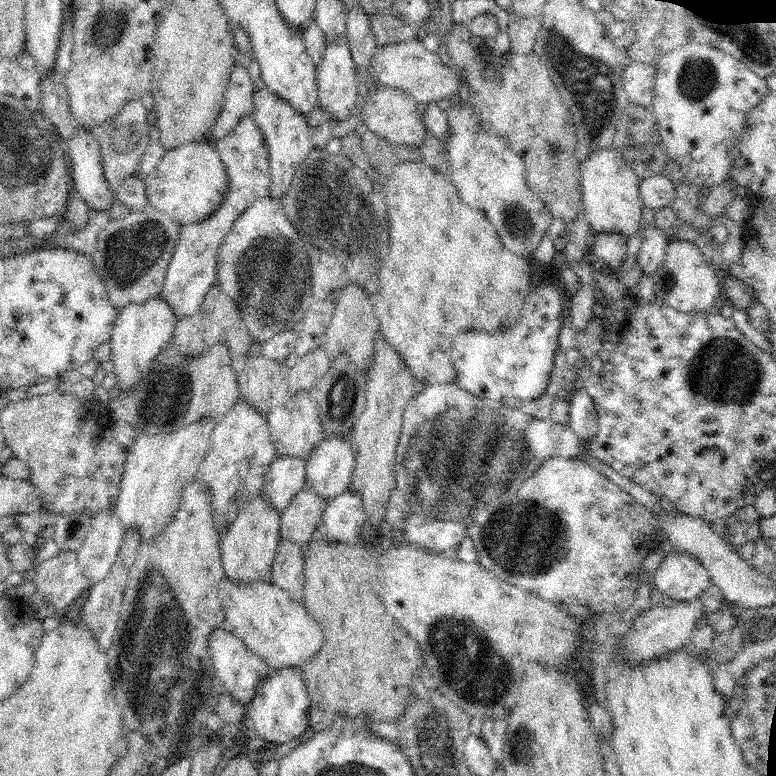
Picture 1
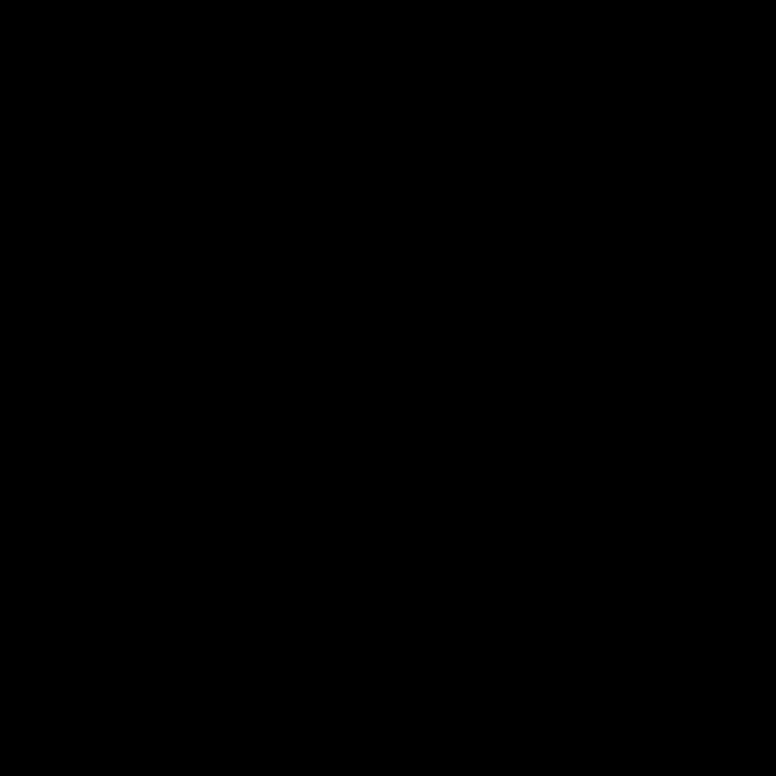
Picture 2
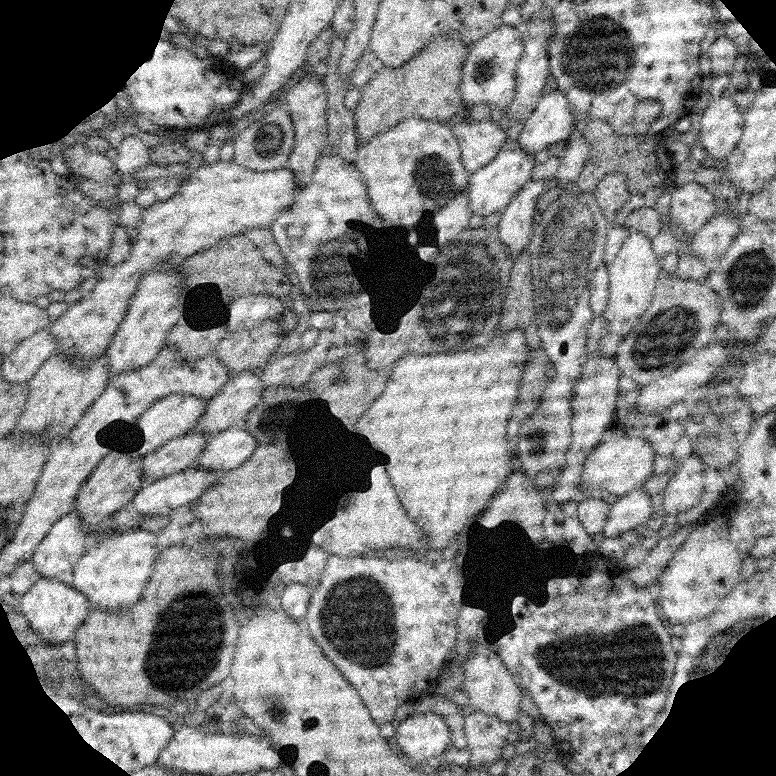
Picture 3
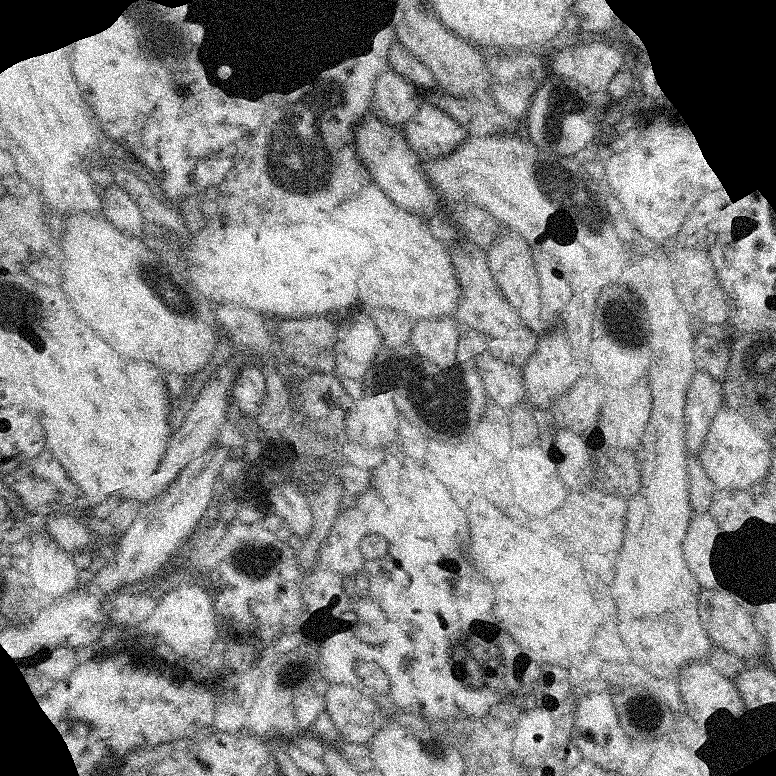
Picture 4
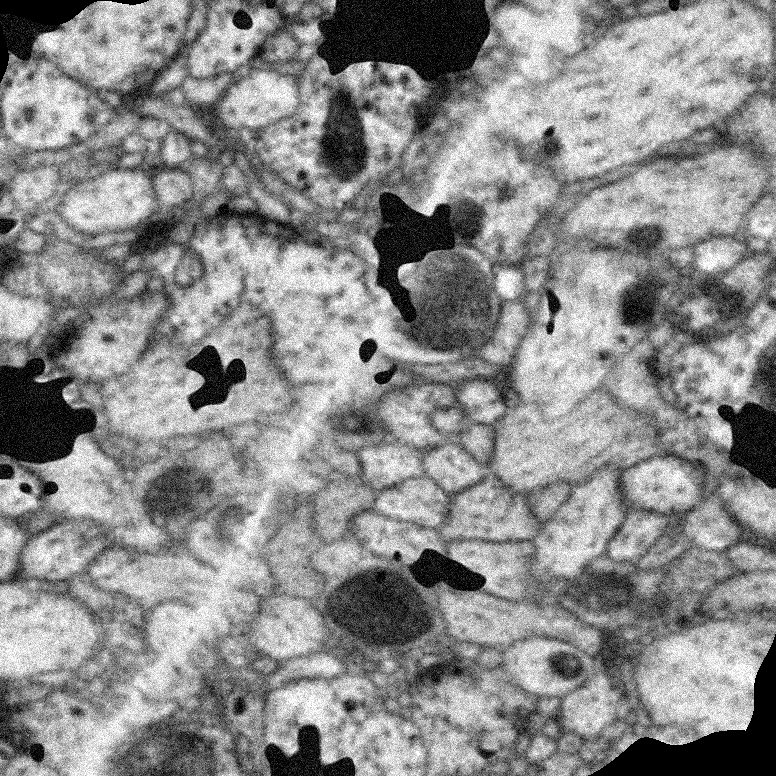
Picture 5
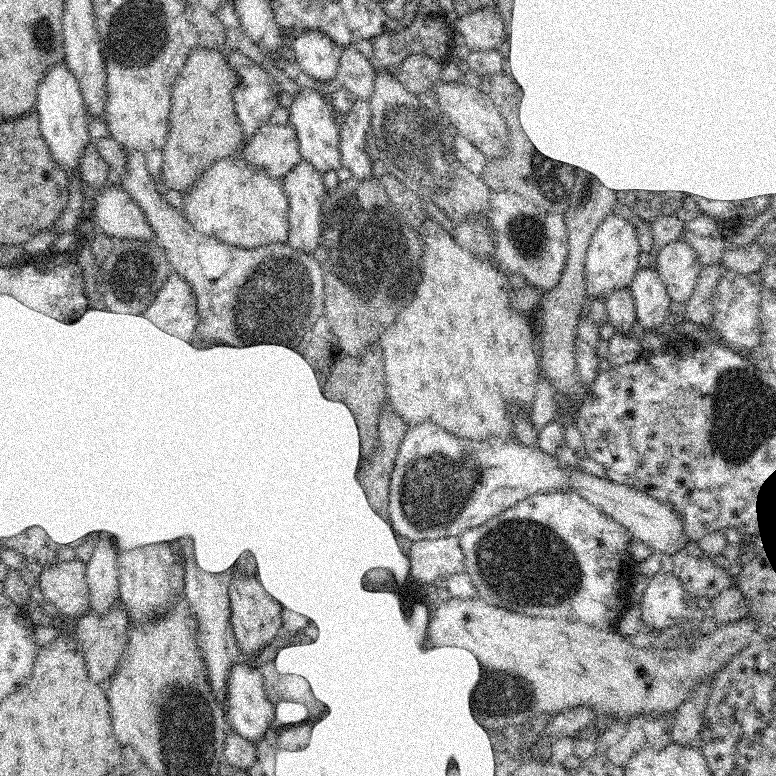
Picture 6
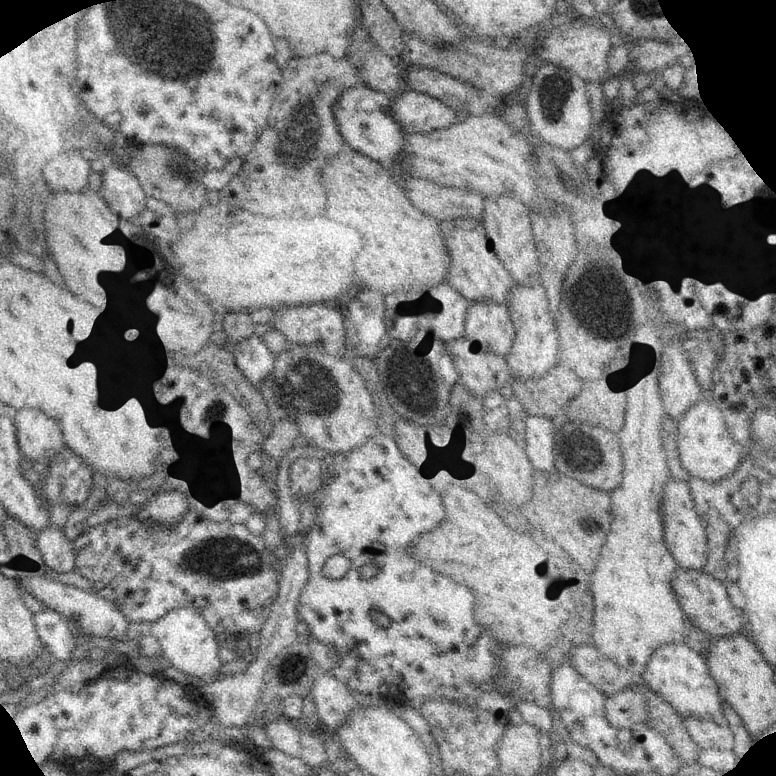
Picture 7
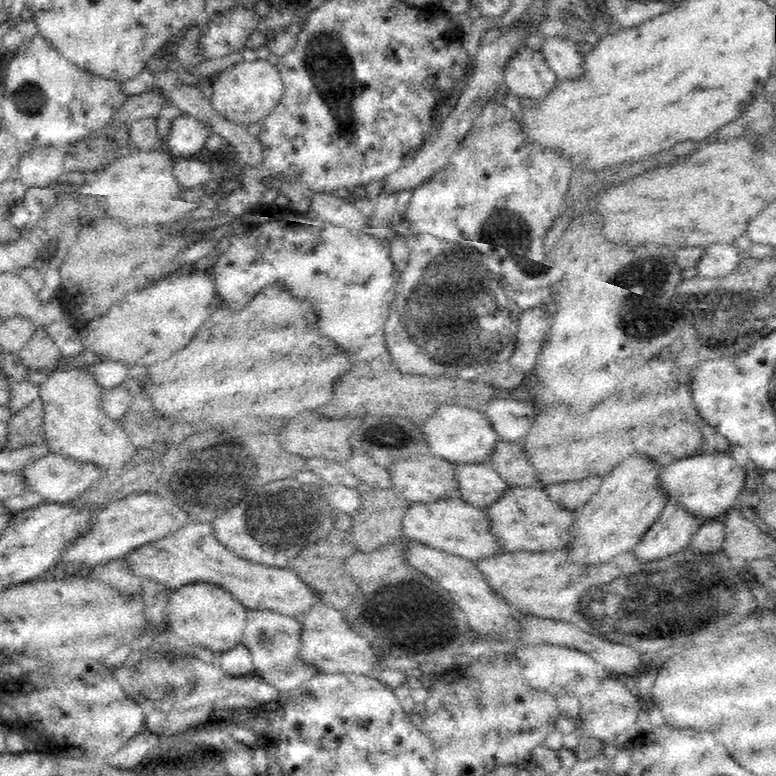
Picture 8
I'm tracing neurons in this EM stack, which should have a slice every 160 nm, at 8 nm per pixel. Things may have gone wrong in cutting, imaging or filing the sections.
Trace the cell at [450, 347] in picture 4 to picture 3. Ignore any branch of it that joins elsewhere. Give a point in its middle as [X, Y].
[173, 416]

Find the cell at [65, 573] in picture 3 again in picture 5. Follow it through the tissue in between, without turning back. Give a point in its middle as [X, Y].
[640, 531]

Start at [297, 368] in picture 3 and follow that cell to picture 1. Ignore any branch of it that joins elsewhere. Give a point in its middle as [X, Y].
[307, 371]

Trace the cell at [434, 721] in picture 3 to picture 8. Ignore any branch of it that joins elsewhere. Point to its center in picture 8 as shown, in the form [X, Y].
[528, 74]

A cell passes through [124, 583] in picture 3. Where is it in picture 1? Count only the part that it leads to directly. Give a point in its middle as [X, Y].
[279, 631]

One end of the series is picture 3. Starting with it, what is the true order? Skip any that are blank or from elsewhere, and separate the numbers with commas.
3, 6, 1, 8, 5, 7, 4

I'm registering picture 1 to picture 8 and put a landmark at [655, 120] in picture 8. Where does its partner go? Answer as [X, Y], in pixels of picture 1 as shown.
[630, 688]

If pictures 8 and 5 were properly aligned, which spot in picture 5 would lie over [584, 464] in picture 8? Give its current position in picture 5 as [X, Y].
[577, 451]

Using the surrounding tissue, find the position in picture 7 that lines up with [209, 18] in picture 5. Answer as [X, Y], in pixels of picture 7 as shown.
[154, 734]

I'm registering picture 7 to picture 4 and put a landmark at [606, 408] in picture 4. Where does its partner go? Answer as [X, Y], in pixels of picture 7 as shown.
[592, 409]

